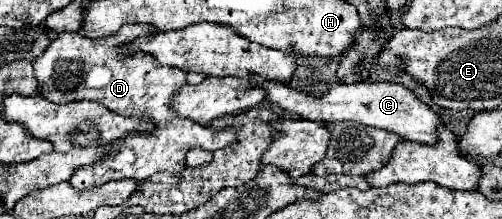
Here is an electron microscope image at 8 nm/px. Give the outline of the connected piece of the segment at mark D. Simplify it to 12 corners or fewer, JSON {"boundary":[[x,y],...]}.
{"boundary":[[59,34],[33,62],[41,96],[99,102],[157,130],[81,166],[73,188],[181,172],[235,142],[173,114],[183,70],[111,38]]}

